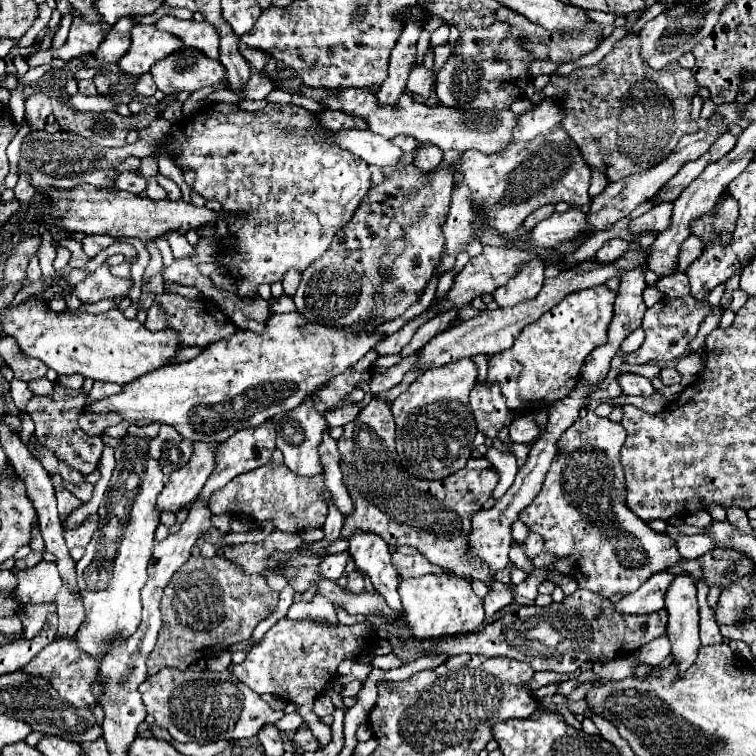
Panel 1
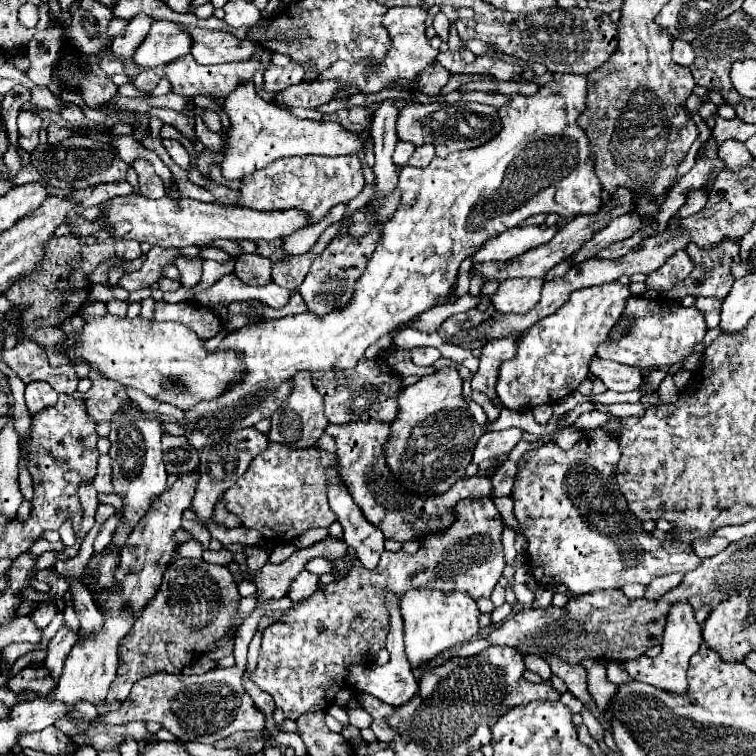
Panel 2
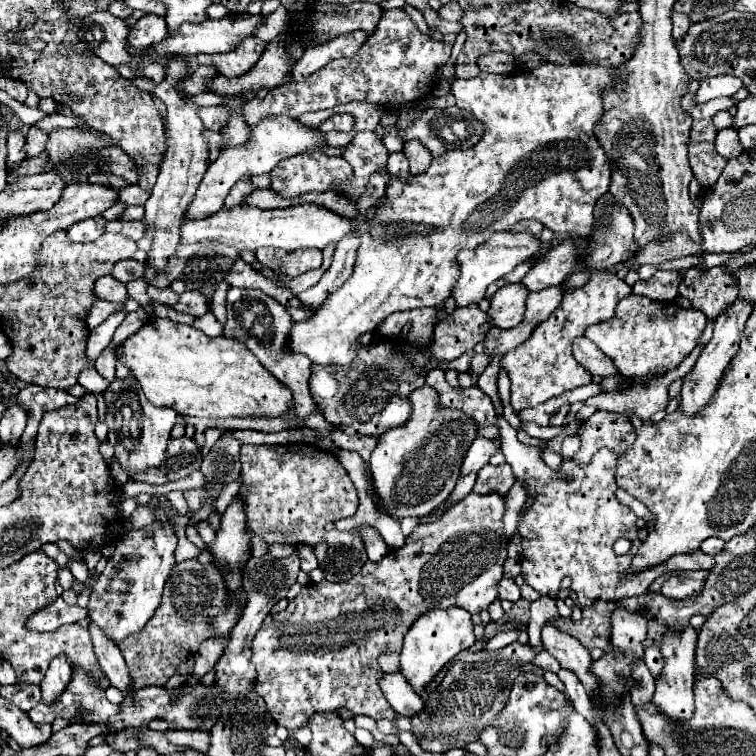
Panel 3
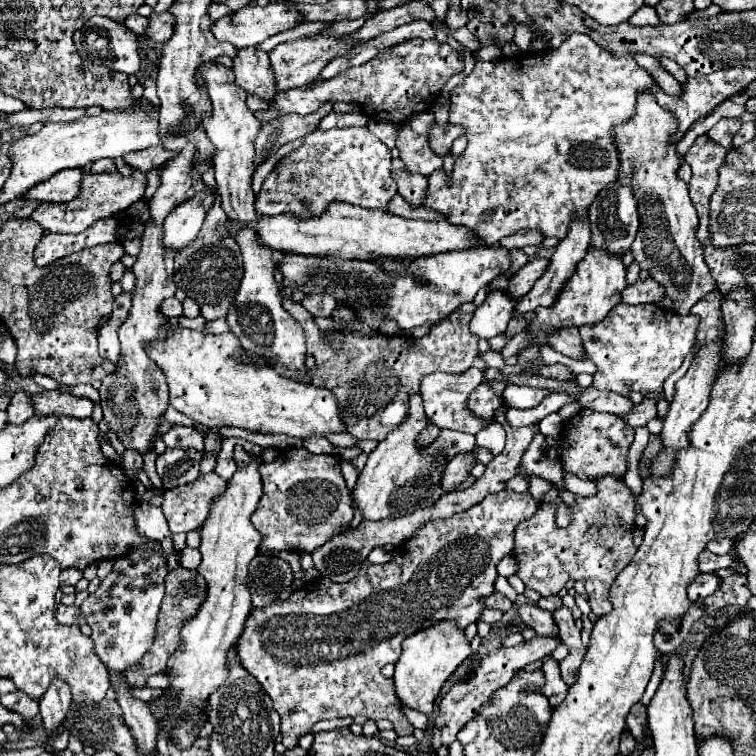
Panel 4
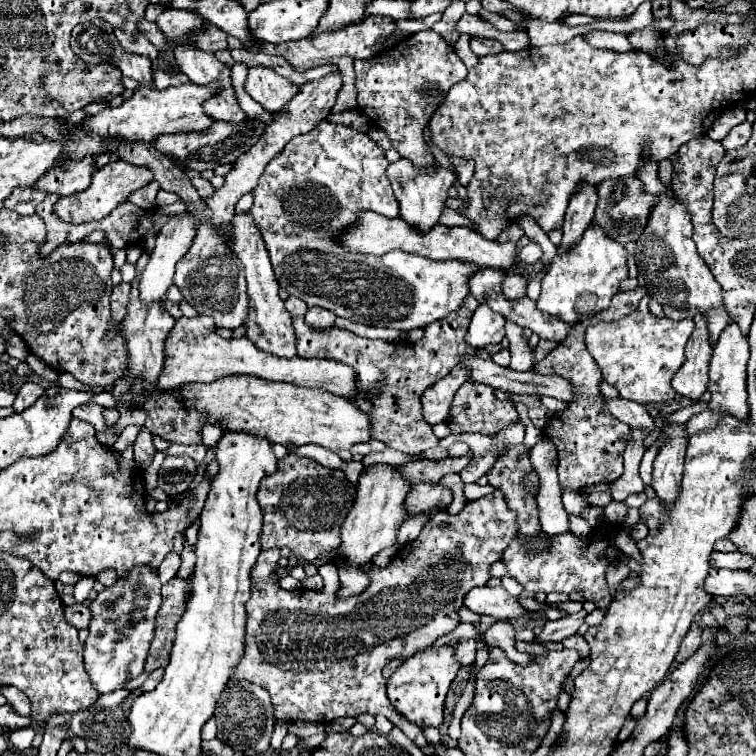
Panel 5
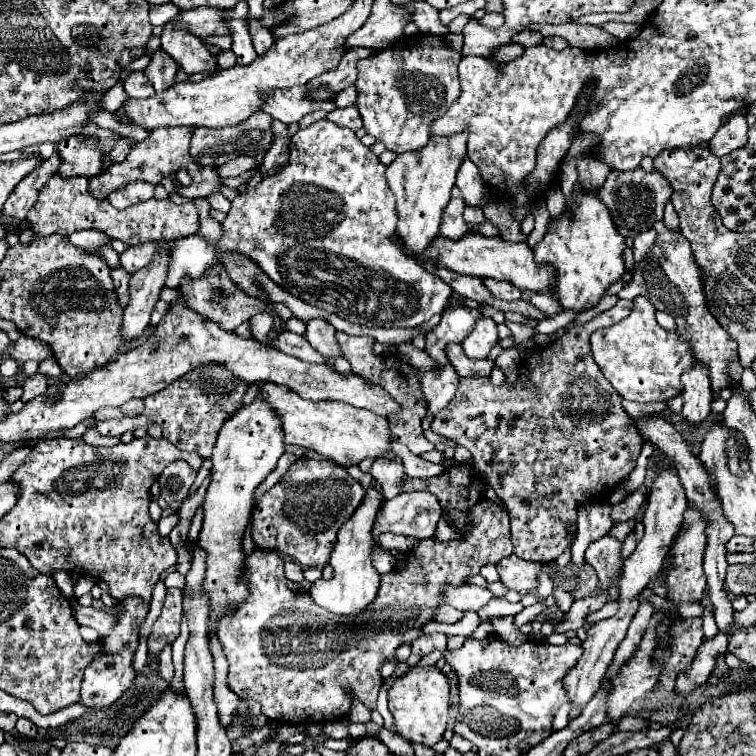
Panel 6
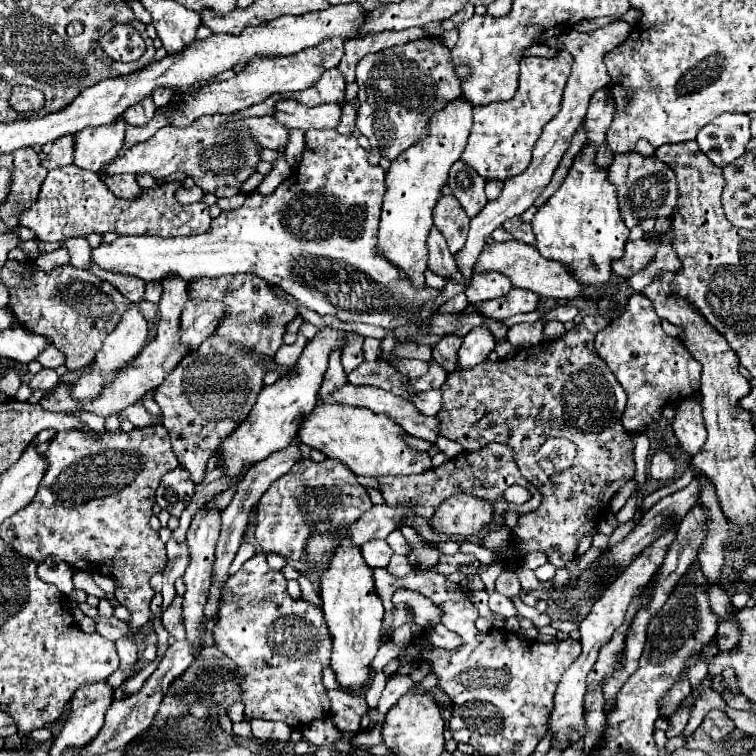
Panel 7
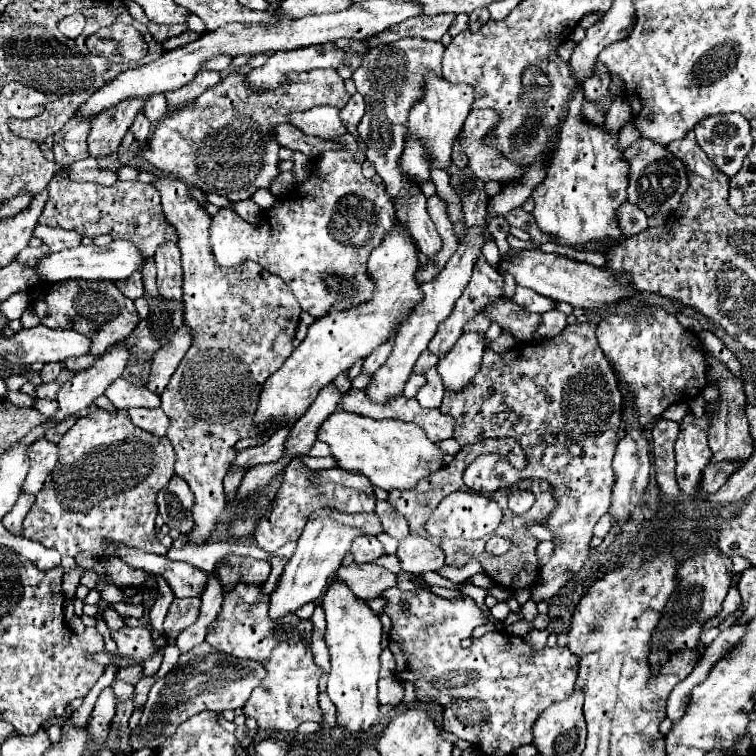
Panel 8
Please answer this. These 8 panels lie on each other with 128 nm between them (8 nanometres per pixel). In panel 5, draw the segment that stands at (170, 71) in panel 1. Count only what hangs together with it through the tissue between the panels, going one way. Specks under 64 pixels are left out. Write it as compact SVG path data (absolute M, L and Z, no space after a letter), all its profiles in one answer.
M366 16L366 20L362 20L354 26L348 26L346 30L338 30L336 34L318 34L316 38L302 38L298 42L286 42L286 44L258 42L258 46L266 54L284 56L296 70L314 68L316 64L336 64L336 66L340 66L343 85L332 112L344 112L344 110L357 108L354 60L356 58L372 58L372 56L380 54L382 50L386 50L386 46L392 44L394 40L396 40L396 20L394 18L390 18L390 16Z

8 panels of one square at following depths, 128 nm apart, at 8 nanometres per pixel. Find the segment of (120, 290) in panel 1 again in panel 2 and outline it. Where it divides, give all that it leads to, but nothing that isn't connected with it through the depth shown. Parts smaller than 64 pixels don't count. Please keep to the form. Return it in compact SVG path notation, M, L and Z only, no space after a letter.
M195 245L187 246L184 249L152 246L146 260L144 260L144 266L138 272L122 276L120 286L126 288L128 292L134 292L134 290L146 288L146 286L154 286L156 282L160 282L164 278L164 268L168 264L174 264L174 260L178 256L186 256L188 260L196 260L196 258L202 258L202 248Z

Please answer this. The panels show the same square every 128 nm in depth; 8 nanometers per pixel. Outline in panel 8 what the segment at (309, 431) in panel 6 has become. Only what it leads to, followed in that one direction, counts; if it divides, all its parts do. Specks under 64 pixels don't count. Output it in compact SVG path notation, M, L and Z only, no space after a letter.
M334 412L318 428L318 440L330 446L340 468L364 474L372 486L384 488L386 492L410 490L422 478L428 478L444 466L444 452L412 422L372 420L350 412Z

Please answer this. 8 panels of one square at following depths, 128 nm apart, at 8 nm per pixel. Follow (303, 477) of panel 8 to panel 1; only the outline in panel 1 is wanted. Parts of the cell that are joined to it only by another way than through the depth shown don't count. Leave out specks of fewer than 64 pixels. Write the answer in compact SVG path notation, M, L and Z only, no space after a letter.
M274 450L266 466L240 474L232 482L228 482L226 488L214 492L210 498L210 510L212 514L224 514L226 510L232 510L232 514L246 514L258 524L272 522L276 530L288 534L298 534L306 528L322 528L328 516L322 476L318 474L312 478L302 478L298 474L292 474L284 464L280 450Z

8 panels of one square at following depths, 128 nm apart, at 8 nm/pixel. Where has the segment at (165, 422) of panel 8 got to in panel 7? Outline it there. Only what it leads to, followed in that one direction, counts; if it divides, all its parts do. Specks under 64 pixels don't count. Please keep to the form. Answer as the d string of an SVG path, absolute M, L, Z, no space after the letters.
M136 402L136 404L130 404L126 410L120 412L126 420L130 420L134 426L156 426L156 424L162 424L162 416L152 416L146 412L146 408Z

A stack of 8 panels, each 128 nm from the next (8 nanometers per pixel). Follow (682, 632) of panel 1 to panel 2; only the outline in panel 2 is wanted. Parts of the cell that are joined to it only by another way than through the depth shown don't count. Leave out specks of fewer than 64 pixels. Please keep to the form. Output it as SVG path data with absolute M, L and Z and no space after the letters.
M674 604L668 614L664 640L662 640L662 652L656 658L640 656L636 660L624 662L624 668L632 678L636 678L640 682L648 682L664 692L686 694L688 692L688 678L686 678L688 662L698 652L700 644L702 644L702 626L696 622L694 610L690 610L690 606L684 606L684 604Z

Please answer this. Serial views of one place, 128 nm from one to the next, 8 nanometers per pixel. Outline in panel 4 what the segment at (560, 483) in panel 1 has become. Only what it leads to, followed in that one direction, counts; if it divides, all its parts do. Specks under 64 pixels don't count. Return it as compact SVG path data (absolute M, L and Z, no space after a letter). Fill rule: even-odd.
M470 368L462 374L444 374L444 372L428 374L422 380L422 386L420 386L420 394L422 394L422 400L424 400L424 410L426 410L428 420L432 424L436 424L438 428L450 428L450 430L476 434L482 428L482 424L488 424L488 422L474 418L466 410L466 398L470 394L470 390L474 390L474 386L478 386L480 382L484 382L484 372L478 370L478 368ZM600 478L598 494L594 498L578 498L578 504L572 508L572 524L568 528L558 528L554 520L556 506L542 502L534 518L520 522L514 530L512 556L518 562L518 576L526 588L538 590L542 596L550 596L558 594L566 586L568 578L582 580L592 612L596 616L608 614L612 606L608 590L614 578L634 556L634 506L636 500L632 492L616 478ZM704 550L704 552L700 554L698 562L700 562L700 572L716 572L716 570L720 570L720 568L730 568L730 566L736 562L736 558L734 558L732 554L716 556L716 554Z

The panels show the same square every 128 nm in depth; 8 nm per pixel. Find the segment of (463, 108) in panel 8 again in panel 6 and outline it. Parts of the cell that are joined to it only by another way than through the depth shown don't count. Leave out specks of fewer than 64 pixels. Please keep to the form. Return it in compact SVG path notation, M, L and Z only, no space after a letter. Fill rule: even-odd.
M466 130L450 136L438 136L438 138L434 136L422 150L400 154L386 168L388 188L396 196L396 214L398 214L396 234L398 240L402 242L400 244L402 250L412 258L418 258L438 236L442 212L450 200L450 190L454 186L456 172L466 156L466 138L468 138ZM256 398L252 404L240 408L218 432L212 452L212 482L204 500L204 526L198 536L198 544L208 552L208 570L204 582L204 590L210 594L208 624L216 624L224 614L234 612L234 608L248 598L246 584L240 582L244 568L242 534L250 520L252 494L256 486L276 468L276 462L282 454L282 420L278 412L262 398Z

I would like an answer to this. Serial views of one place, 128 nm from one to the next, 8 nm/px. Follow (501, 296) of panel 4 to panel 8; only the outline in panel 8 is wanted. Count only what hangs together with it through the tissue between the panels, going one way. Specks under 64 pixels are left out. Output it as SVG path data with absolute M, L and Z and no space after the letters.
M462 334L454 348L438 360L436 370L446 392L456 394L470 384L482 362L482 352L484 344L478 334Z

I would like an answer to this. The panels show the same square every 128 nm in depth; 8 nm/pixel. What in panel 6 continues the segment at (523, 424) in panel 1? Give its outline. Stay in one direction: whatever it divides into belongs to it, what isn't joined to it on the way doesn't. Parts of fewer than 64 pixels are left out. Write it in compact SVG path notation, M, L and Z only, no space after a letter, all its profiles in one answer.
M404 492L382 502L372 536L378 538L382 532L394 532L416 540L432 538L440 516L442 508L434 496L428 492Z

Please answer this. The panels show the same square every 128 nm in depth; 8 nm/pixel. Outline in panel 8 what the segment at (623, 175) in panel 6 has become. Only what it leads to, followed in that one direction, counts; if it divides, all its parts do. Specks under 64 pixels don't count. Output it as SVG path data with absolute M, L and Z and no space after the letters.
M638 138L632 146L624 150L624 158L630 164L630 186L628 186L628 202L636 204L648 216L652 214L668 214L672 212L682 194L688 190L688 170L666 146L654 144L650 138Z

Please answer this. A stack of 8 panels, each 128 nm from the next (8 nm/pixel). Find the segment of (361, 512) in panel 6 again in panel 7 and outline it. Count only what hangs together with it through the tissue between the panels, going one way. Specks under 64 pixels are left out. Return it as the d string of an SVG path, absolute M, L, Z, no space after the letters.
M342 546L342 550L334 554L330 566L320 578L320 598L332 636L330 668L336 674L336 682L344 690L348 690L352 696L360 696L364 684L370 680L372 660L380 648L384 622L384 606L374 594L374 580L370 578L370 568L362 560L360 548Z

